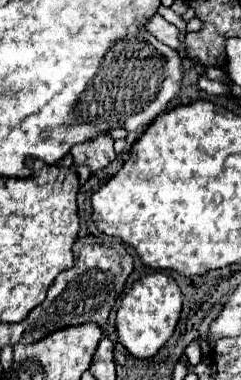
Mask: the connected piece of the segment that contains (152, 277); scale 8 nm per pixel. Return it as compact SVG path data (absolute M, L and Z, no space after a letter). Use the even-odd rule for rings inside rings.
M154 272L136 280L130 292L122 298L120 308L116 312L118 342L122 342L124 348L136 358L154 356L172 336L180 318L180 310L182 310L182 292L170 276L166 276L164 272Z

